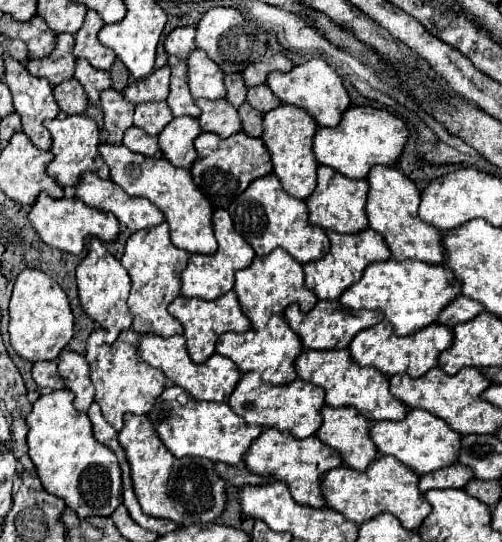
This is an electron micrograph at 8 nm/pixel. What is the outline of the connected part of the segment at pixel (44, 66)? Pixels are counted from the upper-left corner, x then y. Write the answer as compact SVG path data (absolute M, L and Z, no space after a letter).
M57 34L53 52L41 60L29 60L27 70L39 78L49 80L51 86L57 86L57 84L73 78L75 58L71 54L71 48L73 48L73 36Z

